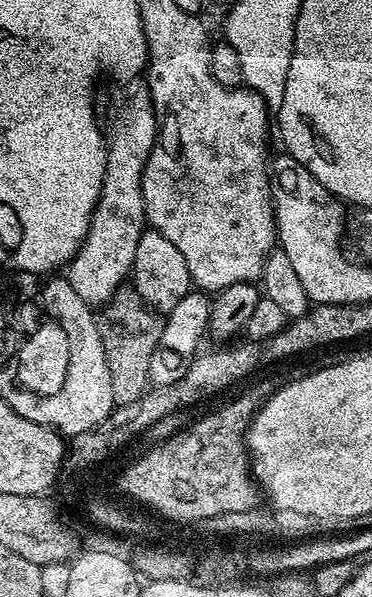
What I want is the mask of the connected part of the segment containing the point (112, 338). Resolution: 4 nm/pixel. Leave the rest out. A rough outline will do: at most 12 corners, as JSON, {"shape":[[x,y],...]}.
{"shape":[[123,286],[96,322],[116,405],[144,399],[164,317]]}

